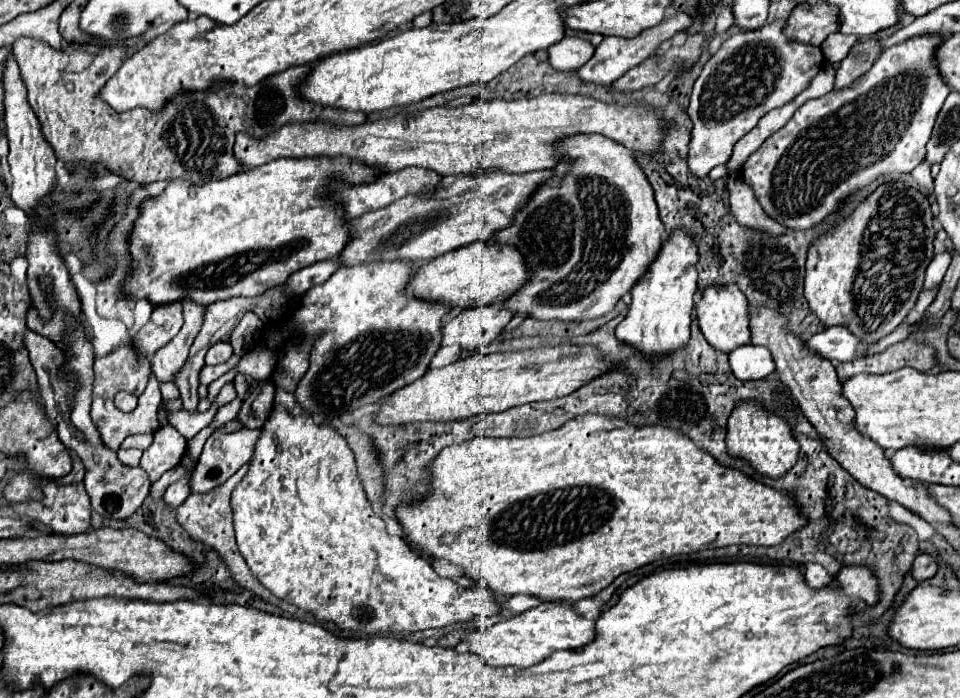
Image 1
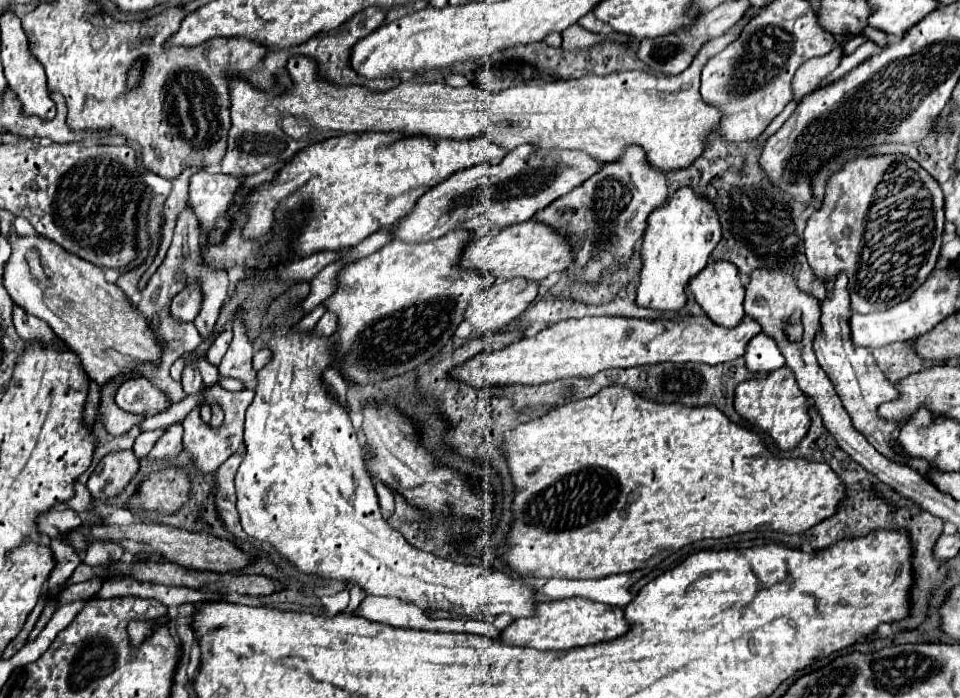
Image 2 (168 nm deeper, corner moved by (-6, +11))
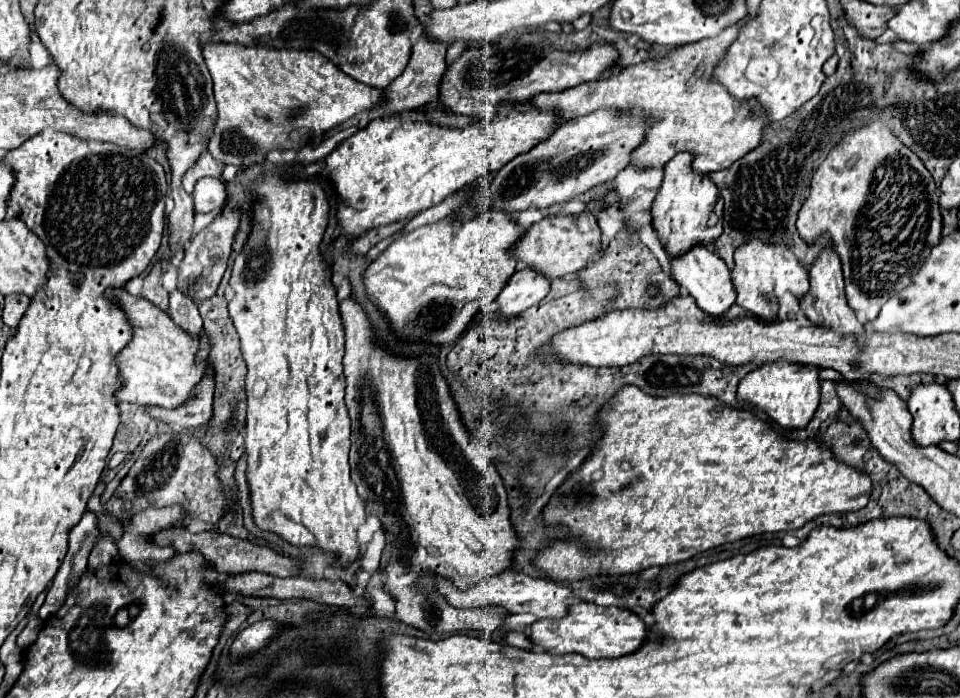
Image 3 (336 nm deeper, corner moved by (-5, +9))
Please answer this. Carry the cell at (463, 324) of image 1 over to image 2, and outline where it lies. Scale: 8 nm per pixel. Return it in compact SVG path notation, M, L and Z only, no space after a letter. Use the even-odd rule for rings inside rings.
M521 277L505 279L505 281L497 279L489 289L485 289L483 293L479 293L471 299L467 313L465 313L465 321L469 321L475 327L475 331L481 331L481 333L501 331L511 321L515 321L535 301L537 289L539 289L537 281L525 281Z

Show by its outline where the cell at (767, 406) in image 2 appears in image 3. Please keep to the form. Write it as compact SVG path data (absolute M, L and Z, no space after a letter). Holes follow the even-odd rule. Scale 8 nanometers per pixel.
M780 359L776 363L774 361L764 363L740 381L736 397L738 397L738 401L750 403L750 405L758 407L760 411L764 411L782 429L804 429L810 423L810 419L818 407L818 401L820 401L818 367L814 367L814 365L802 367L796 363L788 363L784 359Z

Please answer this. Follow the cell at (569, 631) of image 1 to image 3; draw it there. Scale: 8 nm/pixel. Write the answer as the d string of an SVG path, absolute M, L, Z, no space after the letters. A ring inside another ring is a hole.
M588 601L572 605L564 619L542 619L530 625L530 641L536 649L546 651L550 655L582 653L588 659L622 657L634 653L646 641L646 637L648 629L644 621L630 609L602 607Z

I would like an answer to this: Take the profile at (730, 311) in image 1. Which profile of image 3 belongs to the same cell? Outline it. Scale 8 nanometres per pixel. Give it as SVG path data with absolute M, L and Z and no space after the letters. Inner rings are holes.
M698 245L698 247L690 249L686 255L670 259L670 265L672 265L672 275L674 275L676 283L680 287L688 289L688 293L696 299L696 303L708 315L724 315L724 311L728 311L728 307L732 307L736 303L736 289L732 287L730 269L708 247Z

